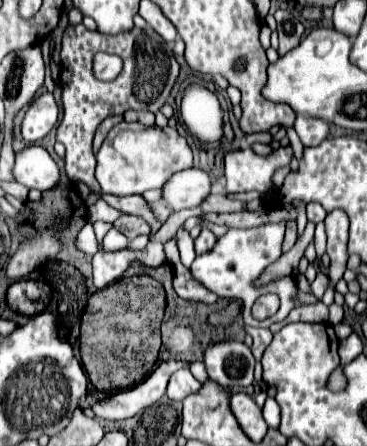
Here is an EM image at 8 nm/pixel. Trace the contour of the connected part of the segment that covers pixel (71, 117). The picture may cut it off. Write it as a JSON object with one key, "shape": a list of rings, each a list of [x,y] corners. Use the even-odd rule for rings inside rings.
{"shape":[[[85,25],[67,27],[63,34],[63,49],[61,49],[61,87],[63,87],[63,121],[57,127],[57,141],[65,145],[65,173],[71,181],[85,183],[91,193],[85,199],[85,205],[91,207],[101,197],[99,183],[95,179],[95,155],[91,149],[91,141],[95,135],[97,125],[107,115],[123,115],[127,109],[135,111],[159,111],[179,77],[179,63],[173,57],[169,45],[151,29],[137,29],[119,33],[119,35],[105,35],[97,31],[85,29]],[[97,51],[109,51],[123,59],[121,75],[111,81],[103,83],[97,81],[91,73],[91,61]]]}

